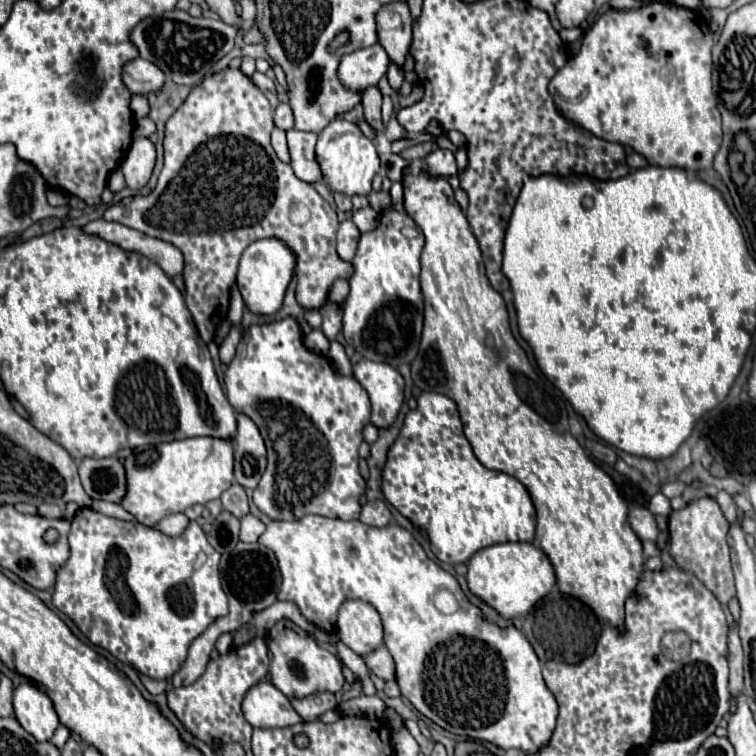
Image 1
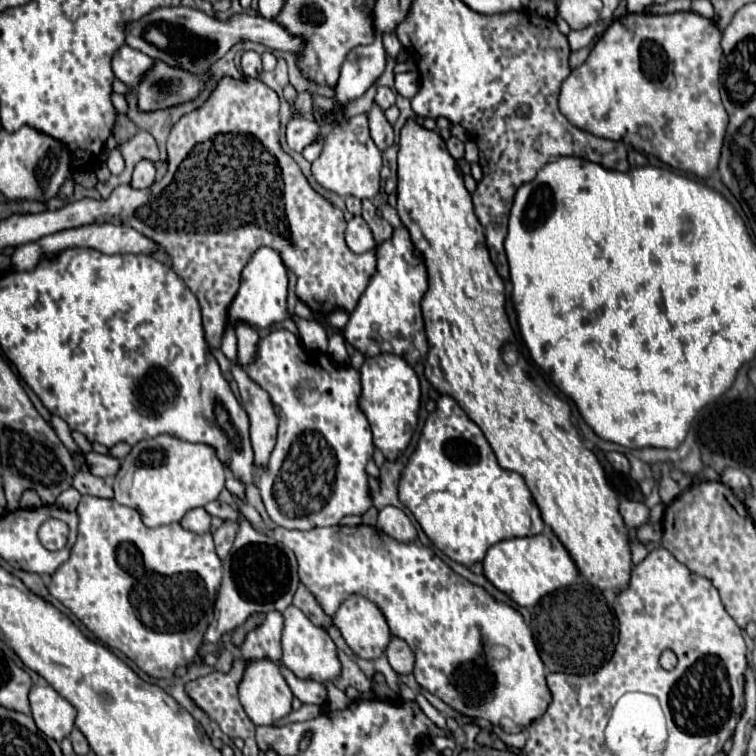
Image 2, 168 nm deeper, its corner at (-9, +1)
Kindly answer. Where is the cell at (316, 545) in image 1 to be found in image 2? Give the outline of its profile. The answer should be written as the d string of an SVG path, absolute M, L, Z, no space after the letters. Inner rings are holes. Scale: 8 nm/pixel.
M365 524L313 528L309 532L275 528L273 536L295 552L301 582L311 590L329 616L333 616L339 604L353 594L375 602L385 620L389 620L391 634L403 638L415 652L417 660L413 674L417 682L451 708L471 718L485 718L501 726L505 732L525 730L547 710L551 692L545 682L545 666L523 616L513 606L495 600L481 586L455 574L431 548L419 542L397 542L381 530Z

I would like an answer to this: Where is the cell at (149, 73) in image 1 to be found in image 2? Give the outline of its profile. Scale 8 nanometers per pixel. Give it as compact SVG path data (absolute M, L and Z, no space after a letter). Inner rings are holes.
M121 46L111 60L111 68L115 78L119 78L127 86L137 86L143 78L143 74L153 66L153 58L147 58L147 54L139 54L139 50L131 46Z

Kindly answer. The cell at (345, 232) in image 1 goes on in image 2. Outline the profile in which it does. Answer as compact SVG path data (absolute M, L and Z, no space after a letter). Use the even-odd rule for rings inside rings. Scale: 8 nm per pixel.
M353 216L353 220L347 222L345 240L347 240L347 246L349 246L355 254L363 254L363 252L375 248L373 234L371 234L367 222L365 222L361 216Z

